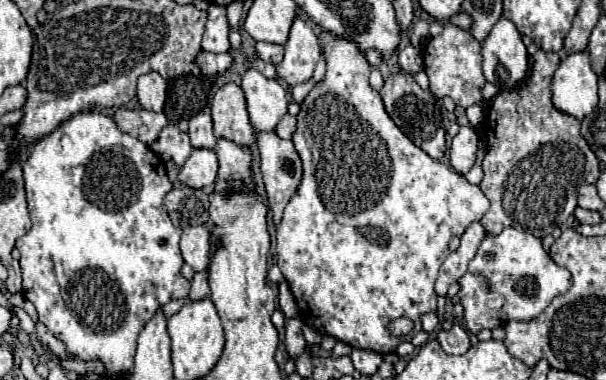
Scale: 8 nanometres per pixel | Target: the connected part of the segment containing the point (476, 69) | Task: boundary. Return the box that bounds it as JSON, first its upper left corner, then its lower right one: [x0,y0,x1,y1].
[424,23,486,107]

